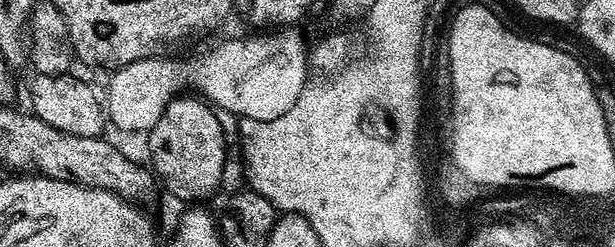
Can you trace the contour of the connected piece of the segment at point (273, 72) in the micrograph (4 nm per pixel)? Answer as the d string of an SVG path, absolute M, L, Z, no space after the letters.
M281 28L271 32L252 32L249 38L228 38L225 42L218 43L213 50L208 50L205 54L198 55L197 58L168 58L172 56L161 56L159 58L143 58L134 64L126 64L109 77L112 79L108 82L108 100L106 98L107 121L112 126L113 124L116 125L120 130L150 131L154 128L154 124L158 124L166 104L170 104L172 98L183 95L185 92L195 92L201 99L211 103L216 110L230 112L236 115L237 119L249 118L250 120L262 120L263 122L278 120L278 116L286 116L286 112L290 112L290 108L294 108L294 100L298 100L298 96L304 91L304 87L310 81L310 75L308 75L308 70L310 71L310 50L307 45L304 47L304 38L298 31L299 29L296 28Z

